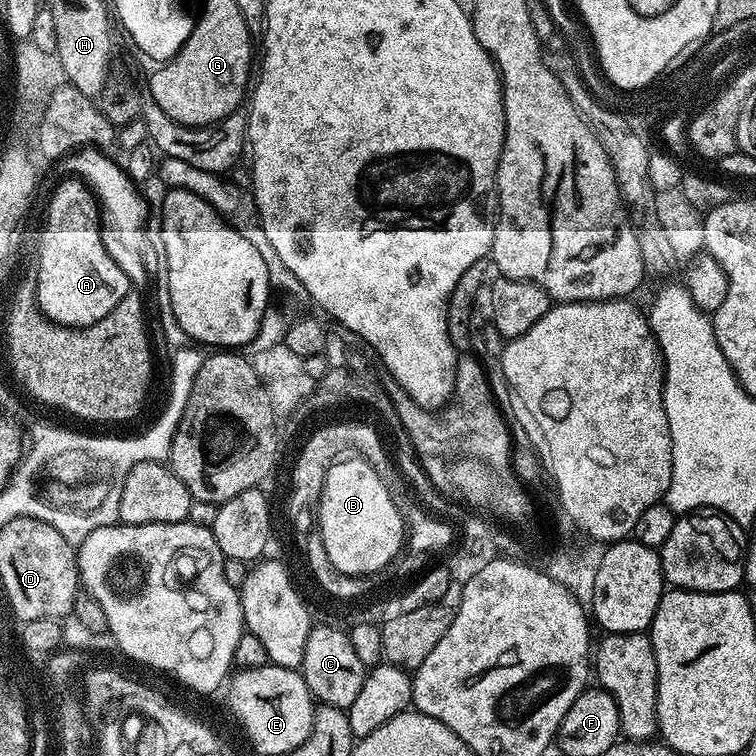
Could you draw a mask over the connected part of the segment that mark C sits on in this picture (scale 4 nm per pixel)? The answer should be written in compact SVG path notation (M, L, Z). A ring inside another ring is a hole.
M316 622L306 638L306 654L302 654L298 671L321 705L347 710L362 690L366 666L358 659L354 646L350 646L350 638L343 627L340 629L332 624Z

